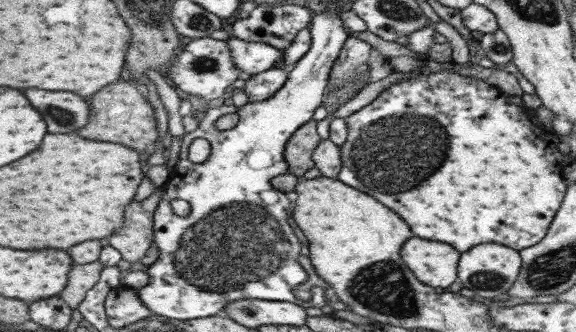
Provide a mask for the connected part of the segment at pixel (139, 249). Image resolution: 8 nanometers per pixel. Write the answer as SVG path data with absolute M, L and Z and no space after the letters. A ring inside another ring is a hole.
M153 193L142 201L131 201L125 209L121 227L107 239L121 259L133 267L139 265L139 259L153 245L152 215L159 200L159 194Z

